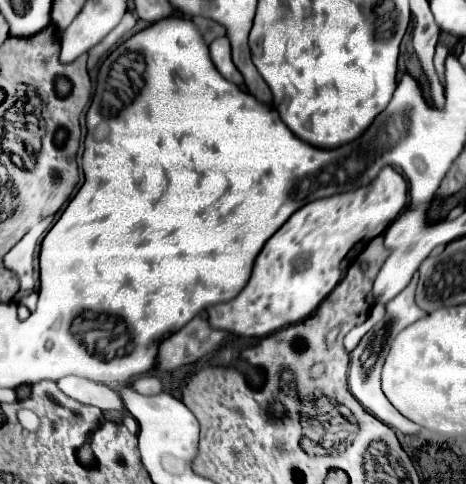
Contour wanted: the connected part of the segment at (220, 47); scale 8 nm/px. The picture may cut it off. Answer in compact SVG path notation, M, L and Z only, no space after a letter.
M226 36L222 38L216 38L214 42L210 42L210 58L216 66L216 70L230 82L234 82L236 86L242 86L244 80L242 80L242 74L234 68L234 62L232 62L232 56L230 56L230 44L226 40Z

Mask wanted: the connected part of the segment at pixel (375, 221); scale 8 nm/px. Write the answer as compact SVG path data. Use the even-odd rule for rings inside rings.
M386 166L368 186L320 198L298 208L264 244L246 288L234 300L210 306L208 322L212 328L236 336L268 336L280 328L302 322L334 290L366 244L400 216L406 206L406 196L408 184L404 176L392 166Z

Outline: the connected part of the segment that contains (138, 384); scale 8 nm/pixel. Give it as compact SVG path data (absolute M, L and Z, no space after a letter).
M140 376L134 380L132 388L138 394L158 394L158 392L162 392L162 382L154 376Z

